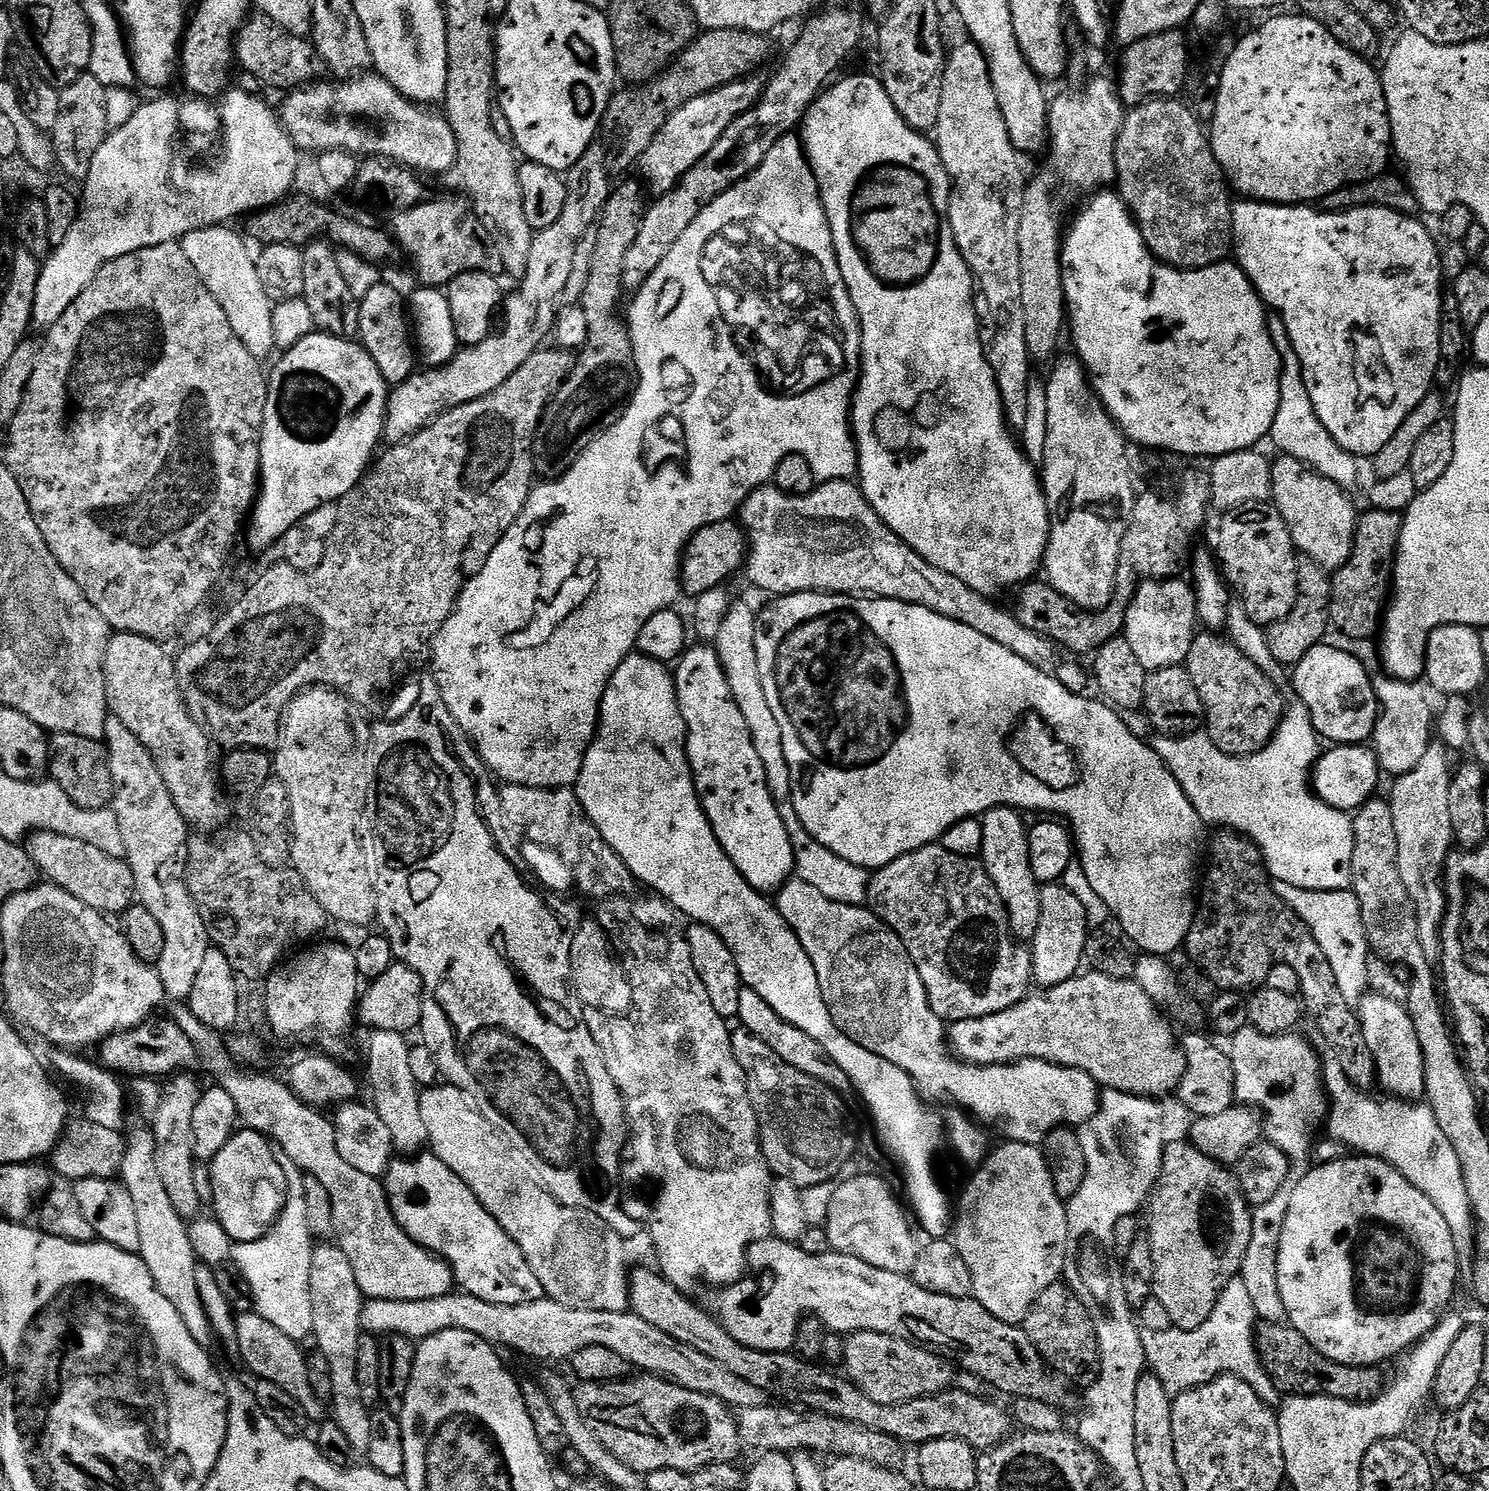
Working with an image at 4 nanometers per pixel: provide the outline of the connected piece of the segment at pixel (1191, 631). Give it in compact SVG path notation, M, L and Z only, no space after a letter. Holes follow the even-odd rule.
M1173 578L1170 580L1145 580L1128 604L1128 612L1124 616L1123 638L1130 642L1130 650L1134 650L1138 662L1148 671L1159 668L1175 668L1183 665L1190 654L1190 646L1198 632L1196 614L1196 595L1194 588L1187 579ZM1166 594L1156 612L1152 606L1158 596Z

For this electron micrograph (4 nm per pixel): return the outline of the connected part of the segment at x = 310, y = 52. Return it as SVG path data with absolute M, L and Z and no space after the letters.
M263 14L249 15L240 25L234 41L234 56L240 64L256 80L261 80L268 88L288 88L296 90L315 81L318 53L311 39L290 34L290 30L282 30L278 22Z

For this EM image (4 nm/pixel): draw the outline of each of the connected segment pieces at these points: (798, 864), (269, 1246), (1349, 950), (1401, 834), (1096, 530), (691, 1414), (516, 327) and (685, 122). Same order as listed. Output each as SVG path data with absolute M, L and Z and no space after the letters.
M781 787L780 791L773 793L778 816L786 826L787 837L790 838L791 849L794 851L795 877L813 886L826 898L844 905L862 906L867 901L870 874L867 869L857 864L846 862L838 858L832 851L826 850L821 843L814 839L809 832L801 826L801 819L794 809L791 787Z
M291 1181L287 1200L271 1231L254 1243L230 1251L229 1261L252 1291L254 1312L276 1326L288 1342L312 1336L309 1273L314 1237L308 1226L308 1193L305 1181Z
M1275 881L1274 887L1281 898L1300 915L1300 920L1314 934L1318 946L1322 946L1322 954L1326 954L1326 962L1330 962L1330 970L1334 970L1334 978L1338 982L1338 990L1342 990L1342 998L1350 1002L1359 1001L1369 989L1368 986L1368 935L1364 933L1364 923L1360 917L1358 900L1351 890L1346 892L1315 892L1290 886L1290 882Z
M1439 743L1429 744L1426 754L1422 754L1422 760L1418 766L1414 766L1414 770L1395 777L1393 784L1396 785L1390 795L1394 834L1398 838L1398 874L1402 874L1402 886L1406 886L1416 911L1422 950L1430 958L1440 955L1440 924L1444 921L1447 904L1444 897L1444 864L1454 848L1450 826L1450 782L1453 769L1448 768L1447 754Z
M1083 504L1075 507L1064 523L1050 524L1049 528L1055 535L1048 537L1048 549L1042 565L1047 583L1079 608L1089 611L1104 608L1115 592L1121 542L1125 536L1125 518L1123 511L1107 513Z
M636 1374L633 1380L625 1378L611 1384L581 1383L579 1387L575 1389L578 1410L595 1438L598 1438L610 1454L635 1472L647 1474L663 1468L673 1468L691 1474L699 1468L708 1468L711 1464L727 1465L728 1460L736 1456L734 1416L729 1406L718 1398L686 1390L651 1374Z
M593 144L565 173L567 194L558 220L553 226L543 228L533 235L525 273L518 282L520 288L513 292L509 300L507 297L502 308L504 329L486 337L481 344L461 347L447 364L424 370L428 372L417 371L389 391L383 435L389 445L407 441L416 433L424 431L448 409L469 404L498 390L498 386L502 386L502 382L506 382L506 378L510 378L514 370L522 366L522 362L533 356L536 347L544 339L549 339L553 316L558 308L556 300L561 299L571 273L574 249L586 230L595 225L603 212L612 189L612 181L609 179L607 151L603 145Z
M753 74L721 88L715 88L713 92L707 92L686 102L686 106L670 114L662 130L658 130L656 137L646 146L638 161L638 169L640 168L641 174L648 179L649 189L652 187L656 194L669 192L676 185L676 181L707 154L710 146L714 146L714 142L732 125L733 121L760 99L766 84L758 77L759 75Z

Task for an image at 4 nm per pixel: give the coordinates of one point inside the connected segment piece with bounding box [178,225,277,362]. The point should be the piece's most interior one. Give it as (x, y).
(220, 257)

